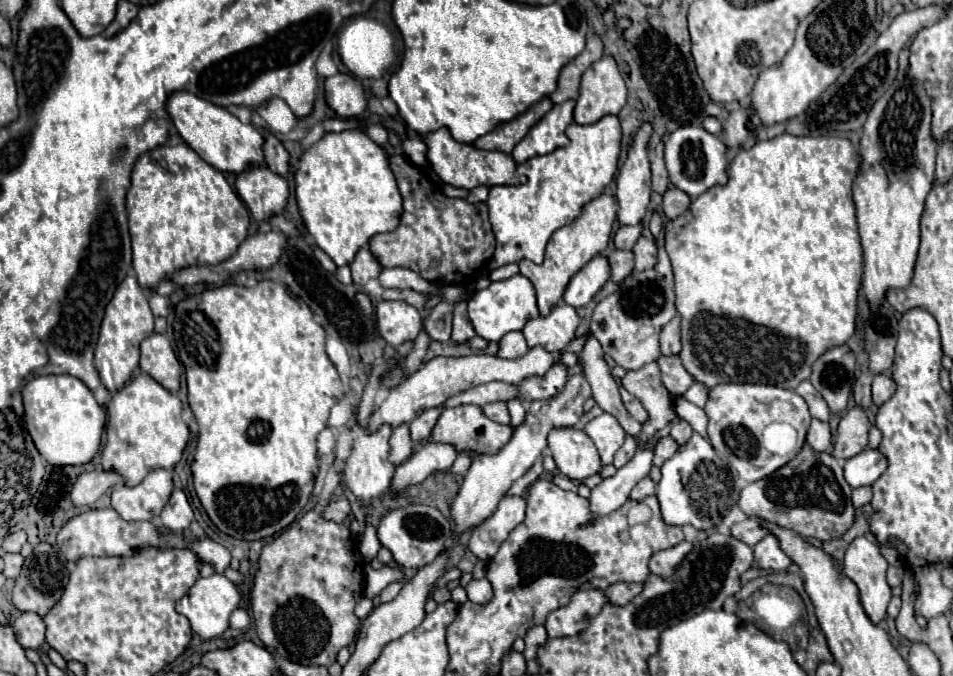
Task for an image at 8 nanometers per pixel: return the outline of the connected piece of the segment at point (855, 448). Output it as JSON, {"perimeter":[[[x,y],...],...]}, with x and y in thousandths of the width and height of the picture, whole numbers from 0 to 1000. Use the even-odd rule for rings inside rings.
{"perimeter":[[[896,601],[894,607],[890,607],[879,627],[873,675],[879,680],[894,678],[894,675],[902,672],[905,666],[909,666],[913,630],[915,627],[911,624],[909,609],[902,601]]]}

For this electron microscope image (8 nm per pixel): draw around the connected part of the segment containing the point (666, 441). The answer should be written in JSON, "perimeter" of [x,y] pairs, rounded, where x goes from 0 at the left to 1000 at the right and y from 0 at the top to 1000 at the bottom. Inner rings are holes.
{"perimeter":[[[705,645],[693,648],[690,657],[688,657],[688,663],[686,663],[686,692],[693,695],[695,686],[709,672],[709,666],[711,666],[711,657],[705,651]]]}

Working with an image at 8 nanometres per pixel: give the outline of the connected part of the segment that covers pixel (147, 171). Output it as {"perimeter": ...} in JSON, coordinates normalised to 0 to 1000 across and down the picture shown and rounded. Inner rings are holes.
{"perimeter":[[[170,216],[162,225],[149,228],[136,257],[136,278],[132,284],[132,314],[139,349],[139,382],[145,420],[162,432],[164,423],[183,402],[197,393],[222,393],[239,385],[260,349],[262,317],[250,287],[237,269],[236,259],[216,243],[199,216]]]}

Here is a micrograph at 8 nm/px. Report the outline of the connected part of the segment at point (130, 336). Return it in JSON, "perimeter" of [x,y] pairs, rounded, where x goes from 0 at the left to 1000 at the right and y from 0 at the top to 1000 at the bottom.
{"perimeter":[[[132,408],[122,426],[118,444],[111,453],[111,464],[105,482],[105,500],[101,509],[101,547],[107,559],[107,568],[120,583],[124,580],[139,556],[147,533],[147,506],[162,491],[162,467],[155,453],[151,429],[143,420],[143,408]]]}

